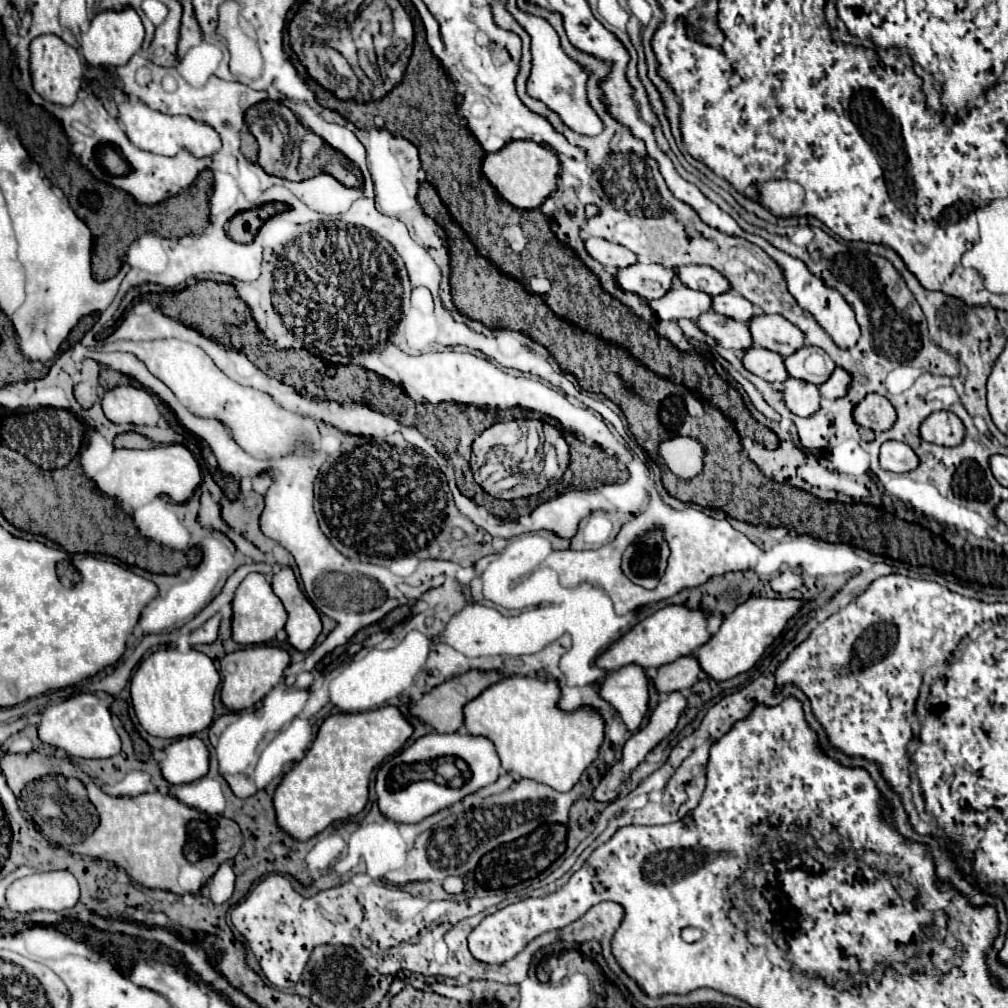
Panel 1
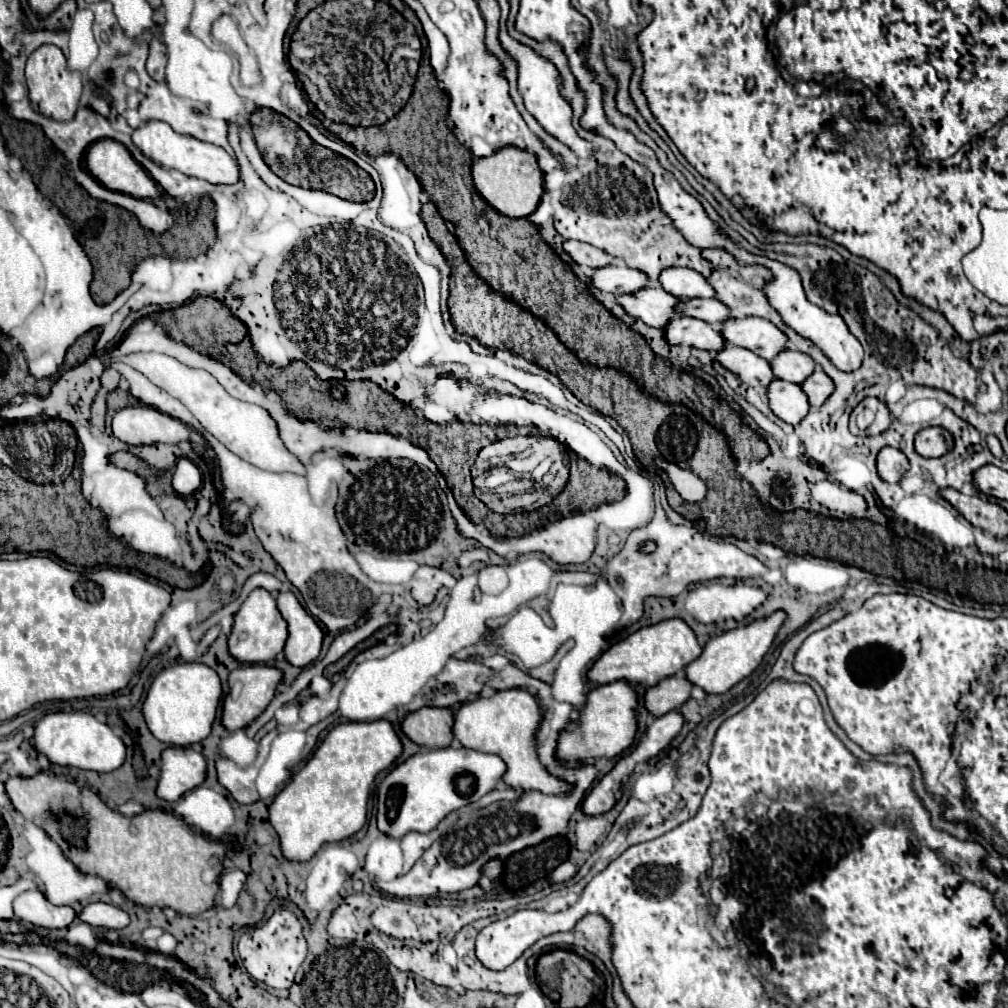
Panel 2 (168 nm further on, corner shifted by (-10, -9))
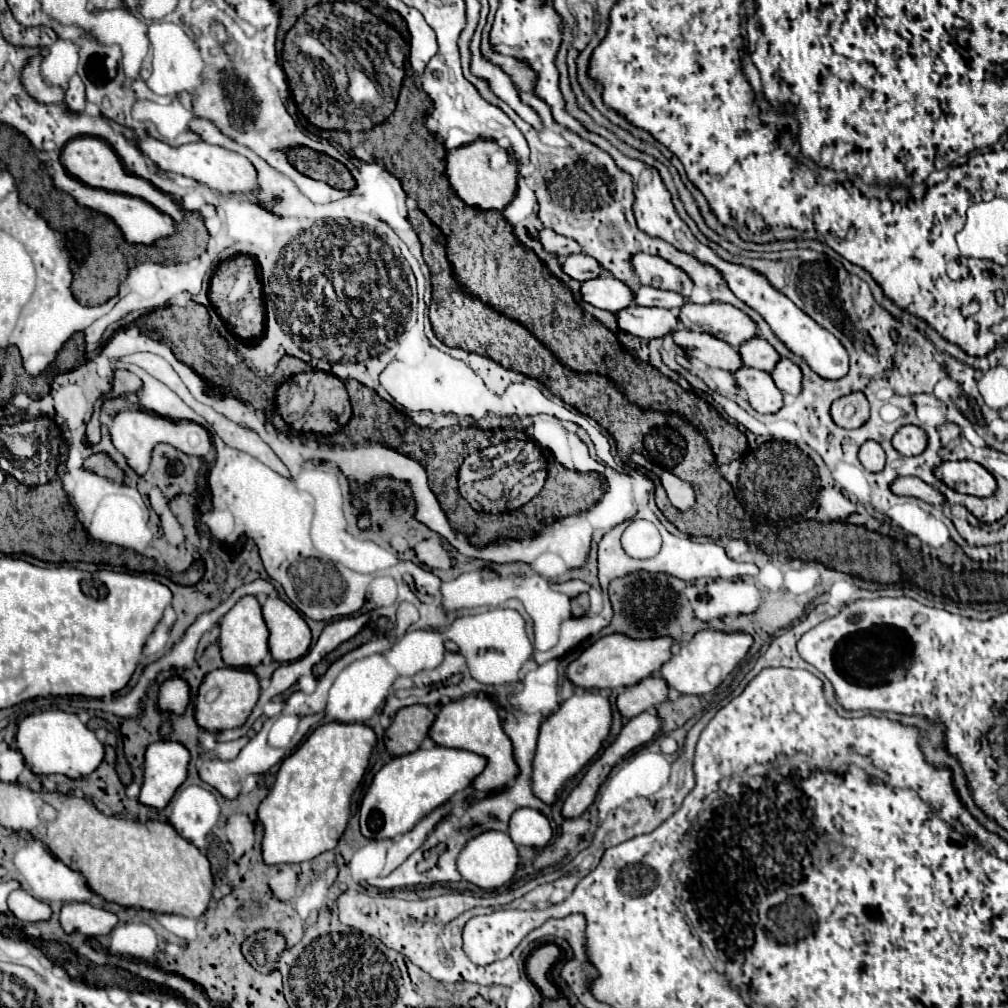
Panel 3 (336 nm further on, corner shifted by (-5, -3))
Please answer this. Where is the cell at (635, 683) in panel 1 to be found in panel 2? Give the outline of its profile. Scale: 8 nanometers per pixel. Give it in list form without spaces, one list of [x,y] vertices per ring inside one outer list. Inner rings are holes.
[[[628,681],[608,683],[594,687],[588,695],[586,707],[580,713],[580,725],[574,731],[564,731],[558,739],[558,757],[566,759],[570,765],[576,765],[576,759],[594,759],[600,757],[612,759],[622,755],[636,737],[638,731],[638,693]]]

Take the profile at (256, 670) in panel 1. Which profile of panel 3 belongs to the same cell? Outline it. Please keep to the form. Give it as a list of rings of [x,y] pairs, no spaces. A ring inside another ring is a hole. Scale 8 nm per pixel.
[[[223,667],[223,669],[215,669],[209,671],[201,685],[199,685],[199,693],[197,693],[197,703],[195,703],[195,721],[199,723],[199,727],[207,729],[207,731],[225,731],[225,729],[237,729],[243,727],[247,717],[251,715],[255,703],[259,697],[259,679],[253,671],[245,671],[245,669],[233,669],[233,667]],[[211,689],[219,689],[219,695],[213,703],[205,701],[205,693]]]

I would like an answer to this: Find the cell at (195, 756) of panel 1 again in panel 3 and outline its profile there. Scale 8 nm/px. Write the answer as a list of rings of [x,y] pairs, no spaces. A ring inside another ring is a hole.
[[[157,741],[145,751],[143,785],[137,801],[153,809],[165,809],[177,787],[187,777],[189,751],[181,743]]]

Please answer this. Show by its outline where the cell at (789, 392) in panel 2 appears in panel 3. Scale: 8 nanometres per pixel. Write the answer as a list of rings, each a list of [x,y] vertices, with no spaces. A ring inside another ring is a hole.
[[[741,367],[731,373],[735,383],[747,393],[749,405],[757,413],[775,413],[783,405],[781,391],[773,385],[773,379],[769,373],[761,373],[759,369]]]

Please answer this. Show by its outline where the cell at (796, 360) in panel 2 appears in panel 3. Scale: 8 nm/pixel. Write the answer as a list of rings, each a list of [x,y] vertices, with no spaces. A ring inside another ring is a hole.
[[[753,337],[745,343],[741,343],[737,347],[737,353],[739,353],[743,365],[755,367],[761,371],[773,369],[773,365],[777,365],[777,361],[781,359],[779,353],[767,341],[761,341],[761,337]]]

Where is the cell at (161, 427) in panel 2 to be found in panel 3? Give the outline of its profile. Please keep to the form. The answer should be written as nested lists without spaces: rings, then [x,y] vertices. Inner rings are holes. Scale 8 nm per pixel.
[[[123,411],[123,413],[117,413],[113,417],[111,441],[113,441],[115,449],[125,455],[127,465],[139,477],[143,477],[147,473],[149,461],[151,461],[151,451],[157,443],[175,445],[179,451],[183,451],[187,455],[195,455],[195,457],[205,457],[213,447],[211,433],[205,427],[201,427],[197,423],[191,423],[191,421],[171,421],[171,419],[165,419],[165,417],[149,413],[149,411]]]

